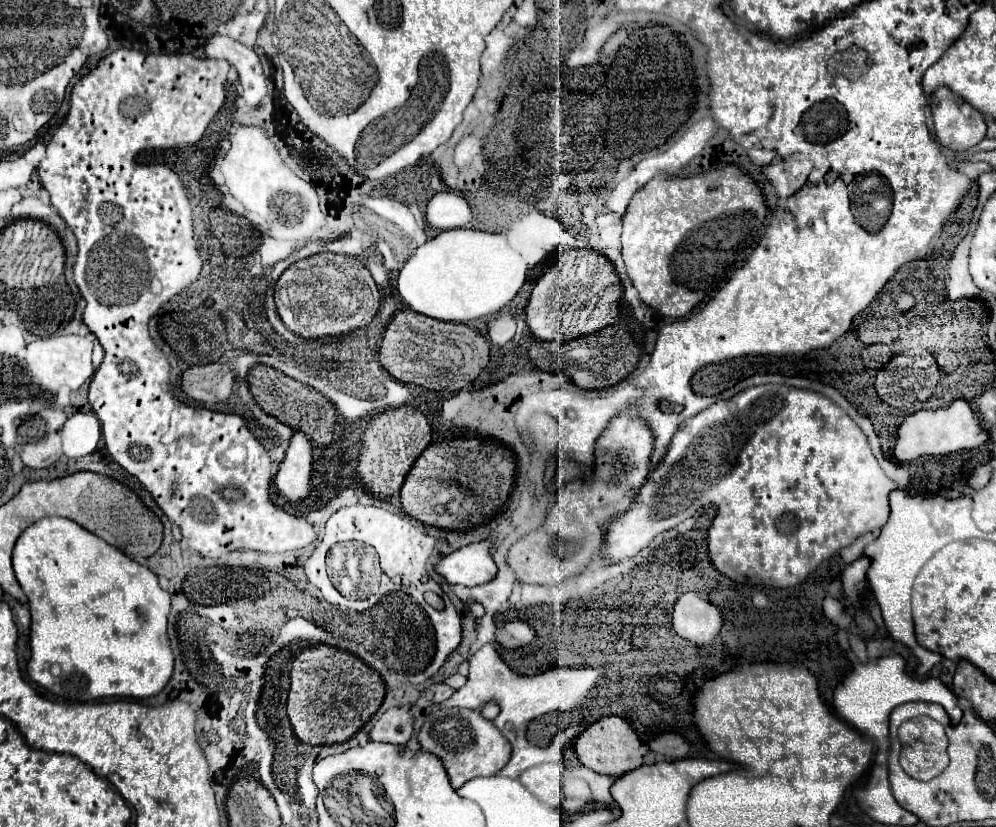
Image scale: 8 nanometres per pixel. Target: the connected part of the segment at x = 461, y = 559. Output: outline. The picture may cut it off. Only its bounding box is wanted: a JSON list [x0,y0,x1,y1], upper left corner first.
[436,540,496,586]

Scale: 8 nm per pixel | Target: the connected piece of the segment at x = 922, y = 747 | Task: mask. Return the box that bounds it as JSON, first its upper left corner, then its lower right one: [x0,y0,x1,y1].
[914,716,948,780]

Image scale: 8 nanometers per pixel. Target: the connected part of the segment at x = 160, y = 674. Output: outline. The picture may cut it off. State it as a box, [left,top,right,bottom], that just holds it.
[12,518,174,702]

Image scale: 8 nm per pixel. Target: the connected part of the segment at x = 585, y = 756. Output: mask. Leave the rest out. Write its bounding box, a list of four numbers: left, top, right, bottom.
[574,716,648,776]

